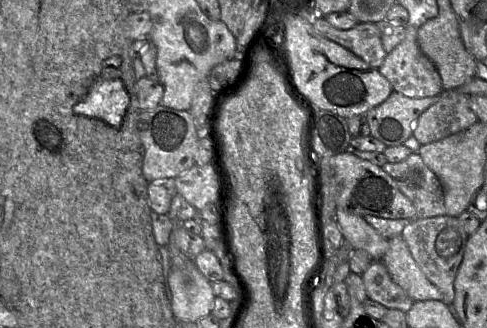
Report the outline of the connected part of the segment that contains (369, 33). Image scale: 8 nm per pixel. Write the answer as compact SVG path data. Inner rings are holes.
M317 16L311 18L311 24L323 37L349 50L373 68L378 69L387 55L382 45L380 29L376 23L358 23L348 30L340 30L329 24L324 17Z

